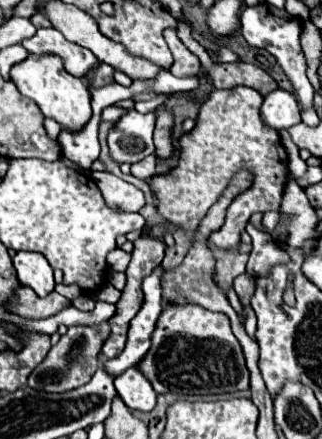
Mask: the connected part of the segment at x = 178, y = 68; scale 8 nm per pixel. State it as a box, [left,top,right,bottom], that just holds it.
[164,29,200,77]

